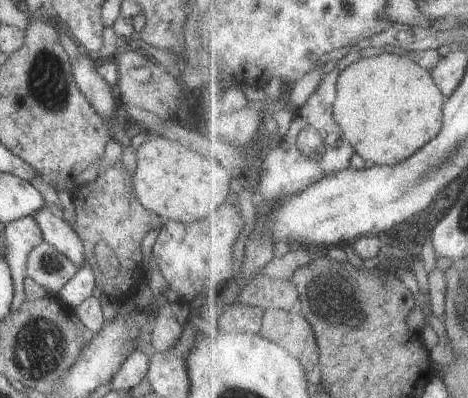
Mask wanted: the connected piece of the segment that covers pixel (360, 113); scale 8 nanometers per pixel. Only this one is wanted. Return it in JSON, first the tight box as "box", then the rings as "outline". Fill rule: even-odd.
{"box":[335,53,447,165],"outline":[[[384,53],[361,58],[341,72],[335,117],[358,154],[376,165],[399,165],[440,136],[447,99],[430,69],[403,54]]]}

